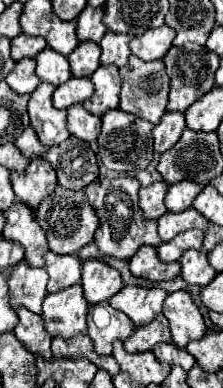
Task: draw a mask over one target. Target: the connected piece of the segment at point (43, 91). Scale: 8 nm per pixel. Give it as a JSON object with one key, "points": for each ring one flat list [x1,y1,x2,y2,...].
{"points":[[42,82,32,94,28,102,28,114,30,114,30,126,34,128,38,140,52,148,60,142,70,138,70,132,66,128,66,110,56,110,52,106,52,92,56,88,52,84]]}

